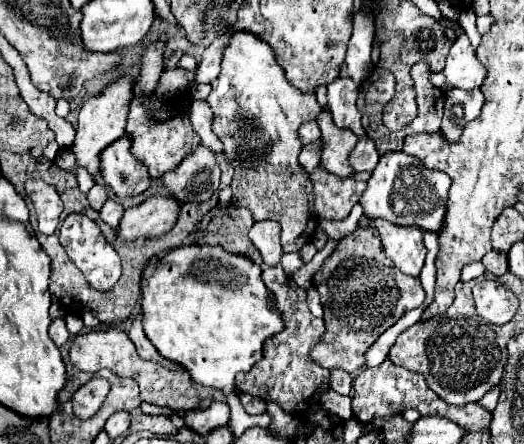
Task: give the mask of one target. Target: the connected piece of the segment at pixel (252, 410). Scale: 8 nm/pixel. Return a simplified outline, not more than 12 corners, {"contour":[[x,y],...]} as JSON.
{"contour":[[241,394],[240,401],[250,415],[267,412],[259,397]]}

